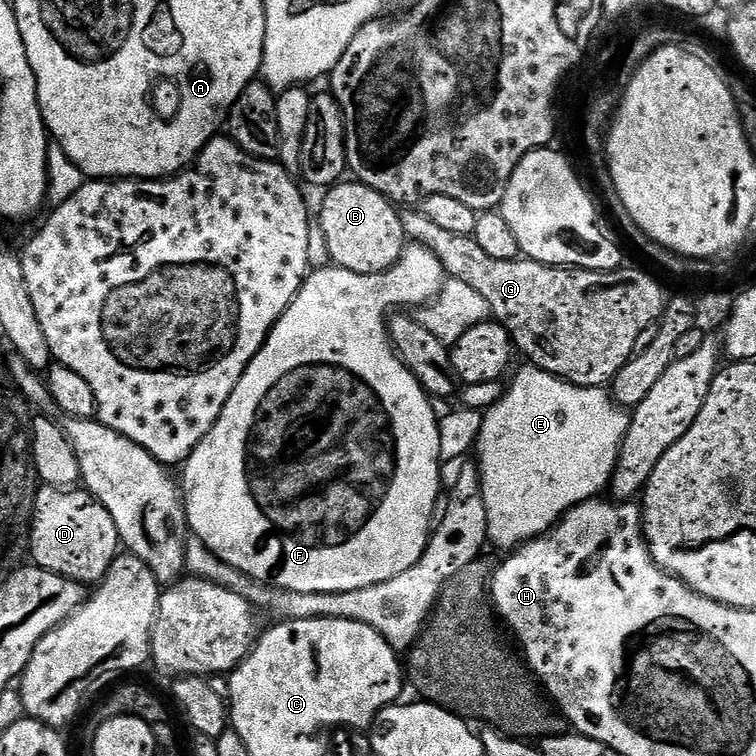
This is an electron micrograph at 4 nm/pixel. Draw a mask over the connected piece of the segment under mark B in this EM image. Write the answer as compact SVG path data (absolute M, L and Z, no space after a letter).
M337 182L323 193L324 201L320 204L318 222L322 226L322 234L326 234L326 250L330 250L330 261L335 267L354 270L354 274L369 276L389 272L400 260L406 247L406 237L402 218L397 205L387 200L378 190L359 182L344 184Z

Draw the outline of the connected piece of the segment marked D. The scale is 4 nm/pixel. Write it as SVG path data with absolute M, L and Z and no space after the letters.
M44 486L37 491L30 541L30 556L36 559L33 560L35 567L85 586L96 586L121 552L118 526L114 526L110 510L106 510L106 506L102 506L102 502L98 502L87 490Z

